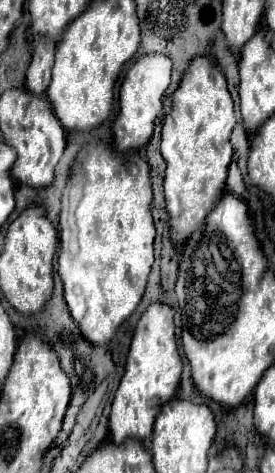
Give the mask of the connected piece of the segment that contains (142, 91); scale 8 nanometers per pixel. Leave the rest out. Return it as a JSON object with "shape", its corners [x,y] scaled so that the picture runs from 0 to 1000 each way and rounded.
{"shape":[[[538,114],[502,123],[487,140],[465,148],[444,182],[436,182],[436,237],[429,249],[407,266],[415,275],[415,317],[429,321],[473,321],[538,309],[560,271],[567,271],[567,249],[589,237],[589,216],[604,186],[618,178],[618,144],[625,127],[589,114]]]}

